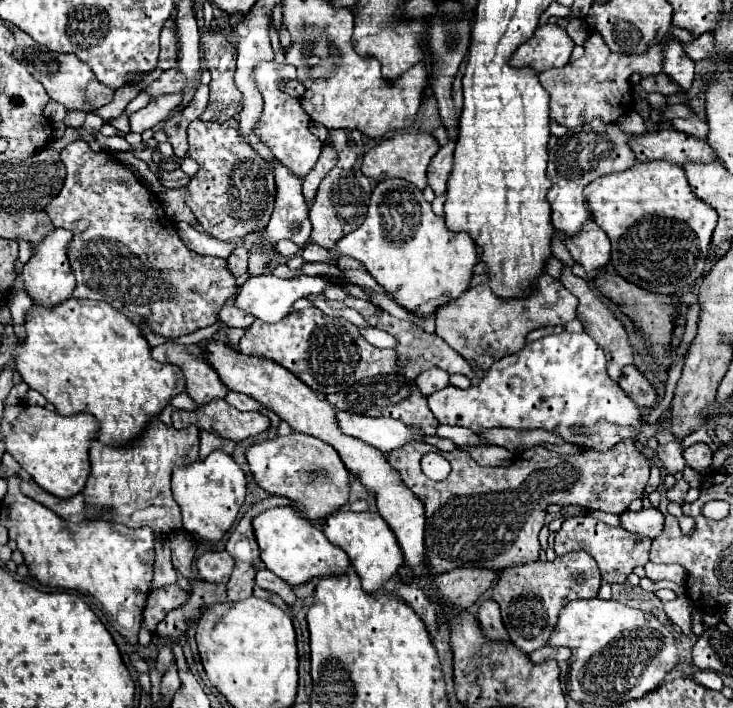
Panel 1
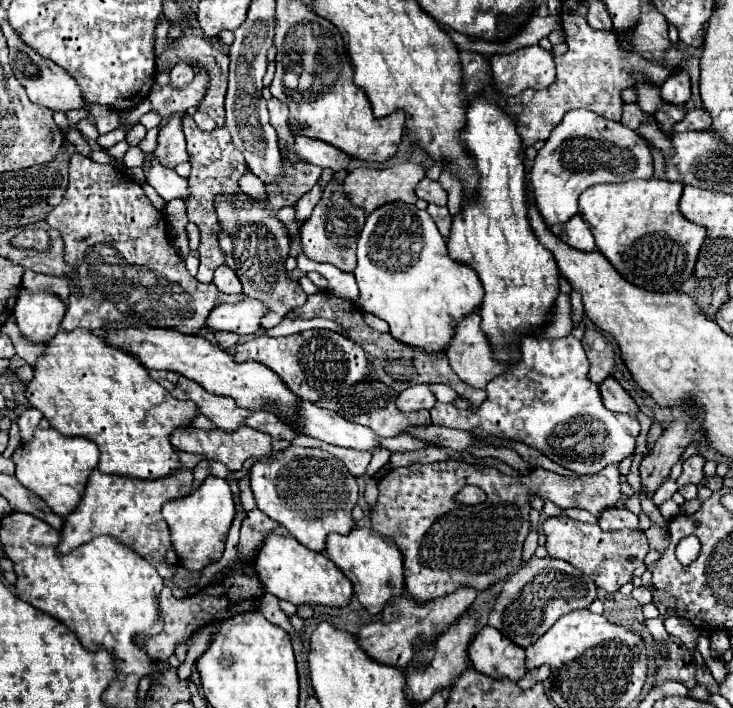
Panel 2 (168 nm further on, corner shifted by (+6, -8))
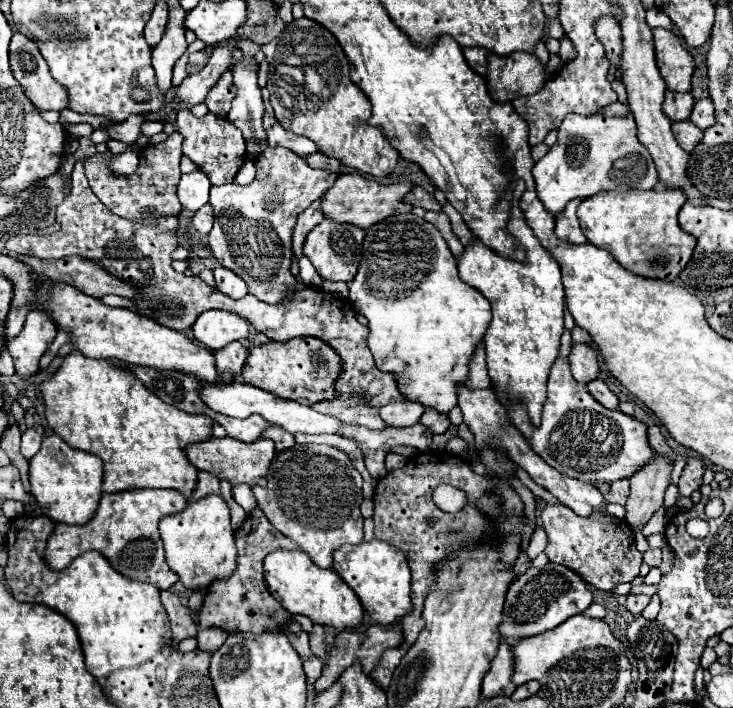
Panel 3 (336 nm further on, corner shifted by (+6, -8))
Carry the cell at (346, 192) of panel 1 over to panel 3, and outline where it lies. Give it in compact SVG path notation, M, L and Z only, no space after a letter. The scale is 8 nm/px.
M324 218L308 236L304 242L304 256L310 258L316 272L326 280L342 280L350 282L356 276L358 264L360 264L360 248L364 242L364 230L360 230L354 224L342 224L334 222L330 218Z

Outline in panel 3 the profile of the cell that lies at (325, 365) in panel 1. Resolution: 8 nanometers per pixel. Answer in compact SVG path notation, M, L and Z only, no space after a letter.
M292 338L288 342L268 342L250 348L246 364L242 368L242 380L260 386L280 398L296 400L312 406L334 396L334 384L342 374L340 354L320 338Z

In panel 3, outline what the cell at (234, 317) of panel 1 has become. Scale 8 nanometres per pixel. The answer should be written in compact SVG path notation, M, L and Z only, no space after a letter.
M230 342L228 346L216 350L214 354L216 354L216 368L218 368L222 380L232 382L234 376L238 376L240 368L244 366L248 348L244 348L242 342Z

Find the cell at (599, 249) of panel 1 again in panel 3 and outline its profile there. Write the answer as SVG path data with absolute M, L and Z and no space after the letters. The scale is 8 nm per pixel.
M572 200L564 212L560 216L556 216L556 236L560 240L566 240L570 244L584 244L586 242L586 236L580 228L580 222L576 218L576 208L578 208L580 200Z

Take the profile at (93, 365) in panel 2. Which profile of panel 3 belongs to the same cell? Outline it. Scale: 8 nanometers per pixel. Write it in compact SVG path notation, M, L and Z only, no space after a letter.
M78 350L70 352L60 368L42 382L40 392L44 396L44 416L48 426L72 448L96 454L104 462L104 492L120 492L130 488L174 488L184 492L192 500L192 488L196 486L196 466L184 456L184 448L192 442L208 440L212 434L212 420L204 414L188 414L178 410L158 396L154 396L132 372L120 366L116 360L86 358Z

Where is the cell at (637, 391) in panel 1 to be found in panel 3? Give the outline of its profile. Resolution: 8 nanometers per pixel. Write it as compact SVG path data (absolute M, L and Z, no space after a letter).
M596 378L596 380L592 380L592 384L588 384L586 388L588 388L588 392L590 392L604 408L608 408L608 410L618 410L620 400L618 400L616 394L606 386L604 380Z

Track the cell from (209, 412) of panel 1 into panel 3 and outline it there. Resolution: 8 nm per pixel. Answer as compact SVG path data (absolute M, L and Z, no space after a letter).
M224 436L224 438L208 438L204 442L198 442L198 444L190 444L186 448L186 456L188 460L198 468L198 470L206 470L206 472L212 472L214 476L218 478L224 478L228 480L232 486L236 484L264 484L266 480L266 472L268 472L268 466L274 458L276 450L274 450L274 442L272 440L266 440L266 438L258 438L256 442L240 442L236 438L230 438L230 436Z

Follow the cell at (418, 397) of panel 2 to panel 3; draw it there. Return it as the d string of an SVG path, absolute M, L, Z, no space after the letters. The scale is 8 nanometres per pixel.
M400 400L400 402L390 402L380 408L382 420L386 420L388 426L394 428L404 428L404 426L414 426L424 412L424 406L420 402L412 400Z

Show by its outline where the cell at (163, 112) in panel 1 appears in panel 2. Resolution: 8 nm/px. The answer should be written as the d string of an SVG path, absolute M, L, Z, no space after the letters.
M200 70L194 76L194 80L184 88L172 88L170 84L154 86L148 98L152 102L152 110L156 110L166 120L170 114L182 114L190 106L198 106L206 96L206 92L208 92L208 74Z

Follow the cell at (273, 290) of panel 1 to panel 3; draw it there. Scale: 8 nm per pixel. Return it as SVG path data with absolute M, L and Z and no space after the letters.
M228 310L202 312L192 330L196 340L210 350L220 350L234 340L244 340L250 336L250 324L242 316Z

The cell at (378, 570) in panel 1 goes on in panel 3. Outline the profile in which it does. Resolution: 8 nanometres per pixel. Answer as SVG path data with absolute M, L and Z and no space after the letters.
M370 540L360 544L344 544L334 552L334 566L340 578L356 592L364 610L378 624L392 624L396 618L408 614L410 604L410 568L404 552L388 542Z

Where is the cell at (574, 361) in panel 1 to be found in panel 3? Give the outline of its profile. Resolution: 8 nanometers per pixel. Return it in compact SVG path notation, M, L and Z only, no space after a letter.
M558 356L552 364L548 378L548 398L544 402L542 422L534 426L528 418L526 406L520 400L508 402L508 420L516 426L528 444L556 470L570 478L584 482L602 480L612 484L620 478L630 478L632 472L642 468L648 458L652 458L652 448L646 440L646 426L632 416L604 408L594 396L586 390L586 384L580 384L570 374L570 360Z

